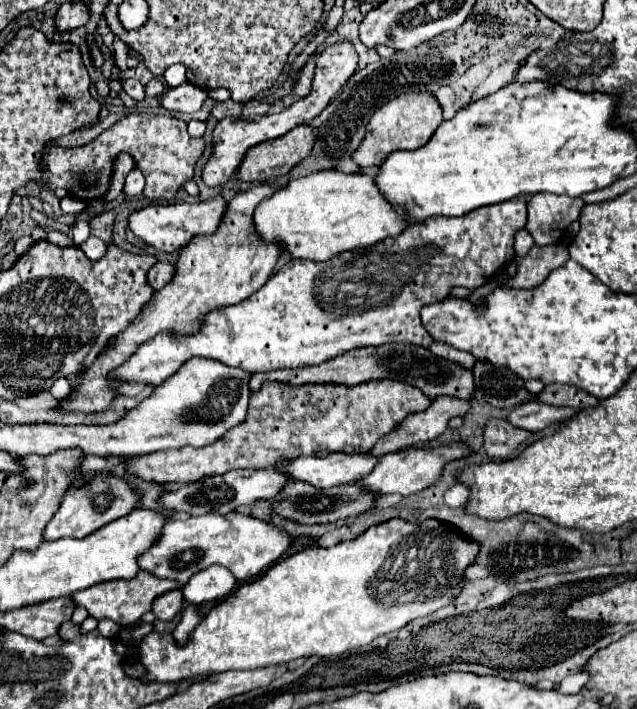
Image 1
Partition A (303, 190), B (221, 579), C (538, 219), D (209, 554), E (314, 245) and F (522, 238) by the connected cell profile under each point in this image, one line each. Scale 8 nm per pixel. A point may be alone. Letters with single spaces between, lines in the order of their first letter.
A E
B
C
D
F

